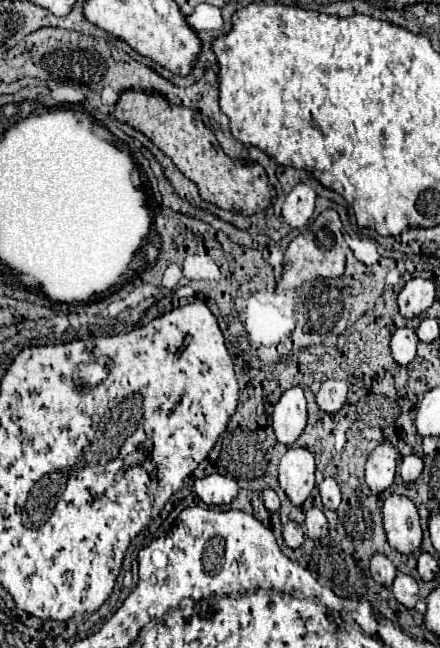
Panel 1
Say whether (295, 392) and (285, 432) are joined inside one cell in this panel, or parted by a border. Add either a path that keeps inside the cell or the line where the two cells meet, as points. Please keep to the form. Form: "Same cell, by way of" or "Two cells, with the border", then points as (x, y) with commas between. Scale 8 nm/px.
Same cell, by way of (292, 414)

